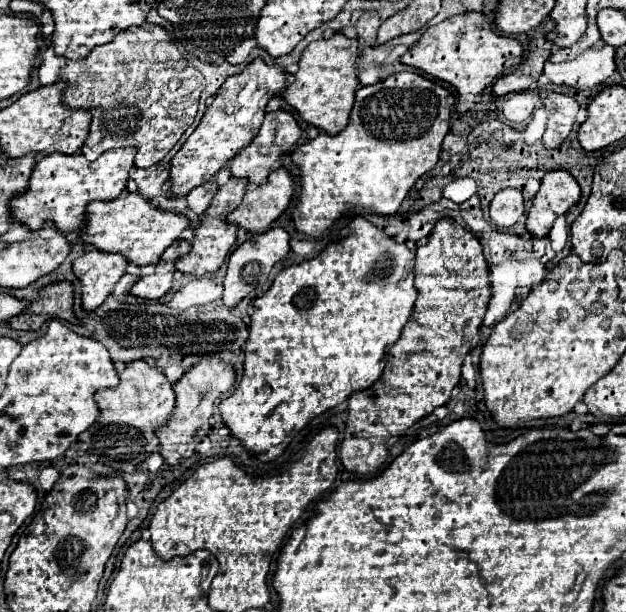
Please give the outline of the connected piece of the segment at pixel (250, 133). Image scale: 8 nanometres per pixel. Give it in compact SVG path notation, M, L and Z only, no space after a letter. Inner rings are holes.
M258 58L250 62L242 74L230 76L222 84L192 136L184 142L184 146L170 162L170 192L174 198L186 196L192 188L208 182L220 168L228 164L230 158L234 158L234 154L238 154L252 142L252 138L260 130L268 100L284 90L284 76L286 74L280 66L268 66Z

